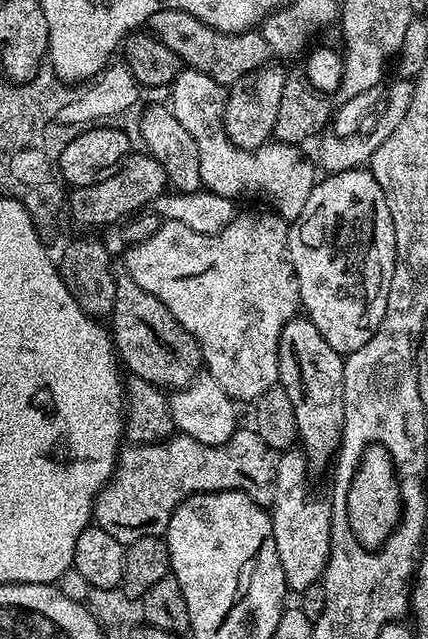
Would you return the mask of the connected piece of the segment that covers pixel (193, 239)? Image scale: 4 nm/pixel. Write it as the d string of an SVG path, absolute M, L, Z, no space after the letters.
M276 211L269 212L245 212L234 215L233 220L222 232L216 236L208 236L207 234L199 234L195 230L191 230L182 224L162 223L161 229L155 234L151 234L151 238L147 238L147 242L142 244L130 244L124 250L125 252L125 268L124 271L132 280L139 282L139 286L143 286L143 290L147 290L151 294L155 294L155 298L159 298L159 302L163 302L163 306L167 306L167 310L171 310L171 314L183 326L185 332L189 332L197 340L197 345L201 347L201 359L203 361L204 371L221 386L230 398L234 401L249 400L256 401L269 388L274 387L278 383L277 374L277 351L279 350L279 338L283 334L283 326L288 320L294 319L298 315L297 303L302 303L303 292L297 289L298 273L293 270L293 261L289 255L291 252L291 237L289 234L289 224L284 218L278 216Z

